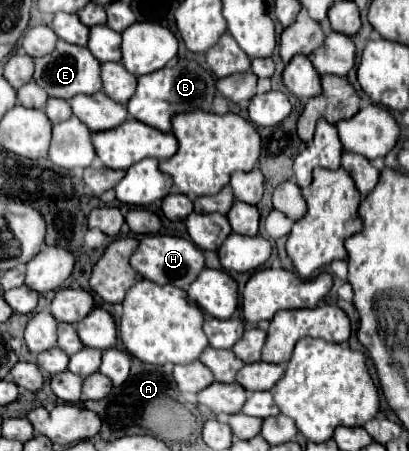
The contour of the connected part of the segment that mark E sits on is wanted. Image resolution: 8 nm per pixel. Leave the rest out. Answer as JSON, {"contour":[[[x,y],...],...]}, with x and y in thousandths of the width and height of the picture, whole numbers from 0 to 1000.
{"contour":[[[154,89],[139,93],[139,106],[105,124],[86,129],[86,182],[130,217],[169,222],[188,208],[232,208],[247,200],[247,142],[222,124],[218,106],[164,98]]]}

